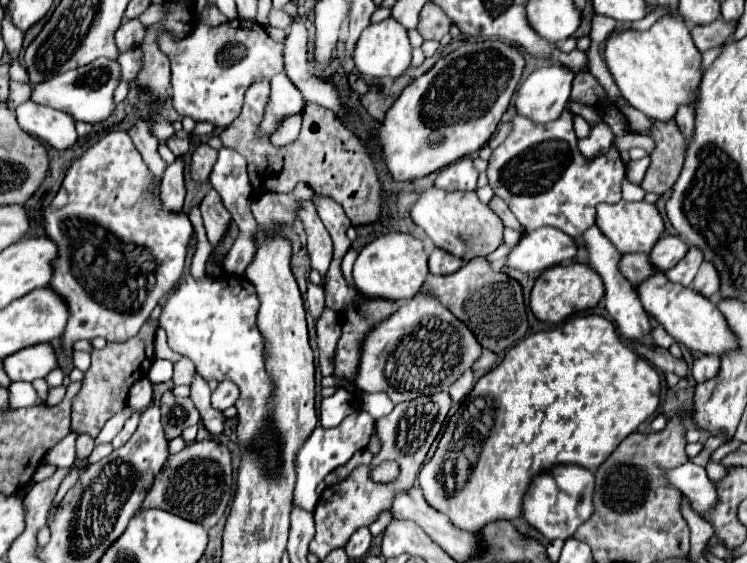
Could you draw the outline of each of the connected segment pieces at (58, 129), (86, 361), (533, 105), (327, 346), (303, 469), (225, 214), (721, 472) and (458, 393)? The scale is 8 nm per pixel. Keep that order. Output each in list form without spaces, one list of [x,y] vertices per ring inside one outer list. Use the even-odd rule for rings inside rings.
[[[26,102],[16,108],[16,116],[24,132],[58,150],[70,148],[78,138],[74,126],[76,120],[70,118],[70,114],[62,114],[54,108],[38,106],[36,102]]]
[[[74,351],[73,352],[73,365],[82,372],[88,370],[91,364],[91,355],[87,352]]]
[[[548,64],[532,72],[516,92],[516,110],[534,122],[556,120],[570,98],[574,74],[566,66]]]
[[[324,310],[322,318],[316,322],[318,330],[318,364],[322,376],[332,376],[334,374],[334,346],[338,344],[338,334],[340,322],[338,322],[338,312],[334,310]]]
[[[354,412],[354,414],[346,416],[336,428],[324,430],[322,426],[318,426],[310,434],[310,438],[306,440],[306,444],[300,448],[300,452],[296,456],[298,482],[296,482],[296,490],[294,490],[294,506],[302,506],[302,510],[314,512],[316,502],[318,502],[318,492],[316,492],[318,484],[334,468],[346,464],[354,456],[354,452],[358,452],[358,450],[362,450],[362,448],[368,446],[370,436],[372,436],[372,426],[374,426],[374,420],[368,414]]]
[[[210,190],[202,200],[202,218],[204,218],[204,228],[208,238],[214,240],[214,248],[218,248],[232,218],[230,218],[230,212],[222,206],[222,200],[214,190]]]
[[[709,460],[706,465],[706,472],[711,481],[718,481],[726,475],[727,468],[720,463]]]
[[[466,370],[466,374],[462,374],[462,378],[454,382],[454,386],[450,386],[450,396],[454,404],[460,404],[472,388],[474,388],[474,376],[472,376],[472,370]]]

